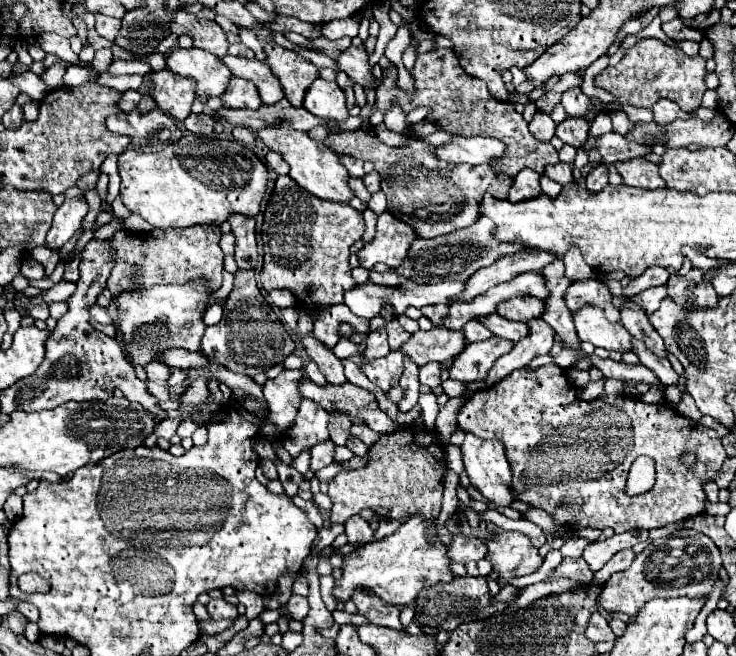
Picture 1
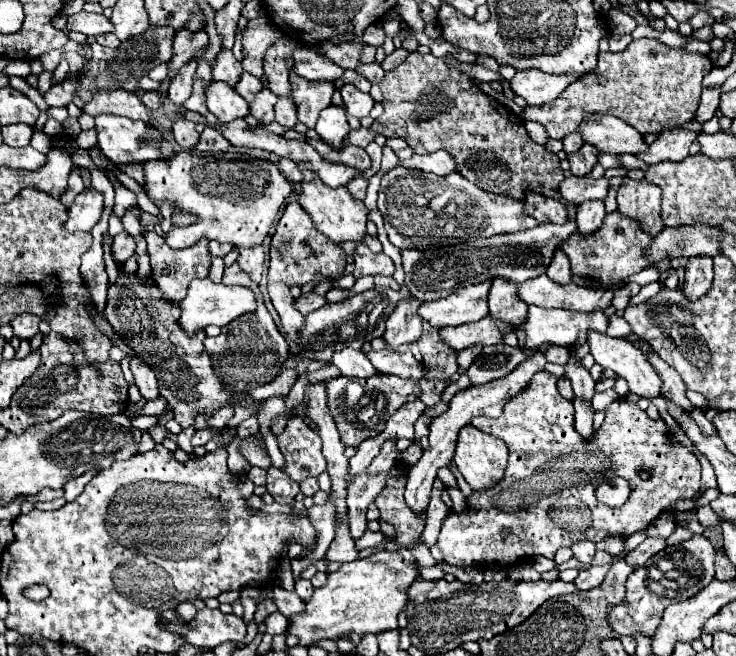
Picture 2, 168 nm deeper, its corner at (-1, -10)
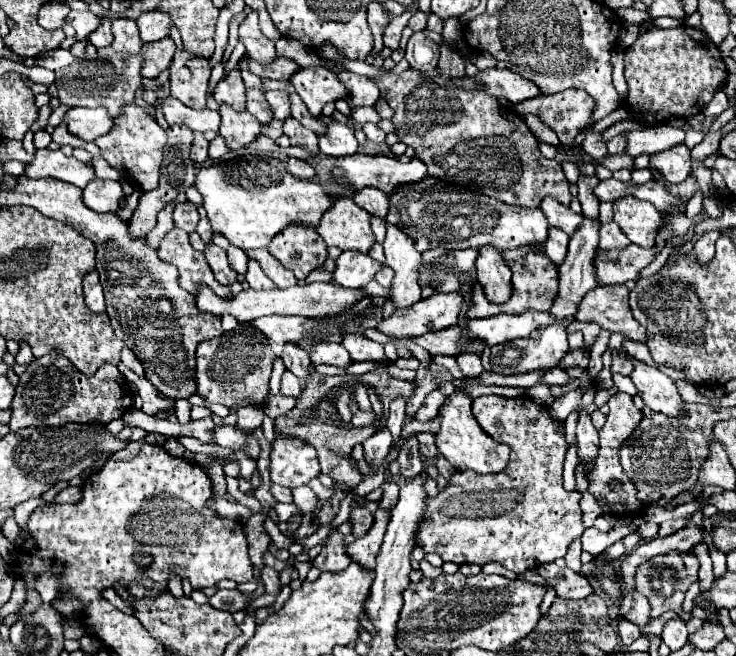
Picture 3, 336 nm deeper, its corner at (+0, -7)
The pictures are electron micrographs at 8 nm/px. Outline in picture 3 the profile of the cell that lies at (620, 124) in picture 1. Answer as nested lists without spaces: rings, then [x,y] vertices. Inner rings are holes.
[[[677,144],[675,148],[651,154],[651,166],[657,168],[669,182],[683,182],[691,172],[689,148],[685,144]]]

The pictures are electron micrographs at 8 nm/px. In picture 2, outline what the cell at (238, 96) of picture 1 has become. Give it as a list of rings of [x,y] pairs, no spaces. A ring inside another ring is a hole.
[[[262,89],[256,95],[256,99],[254,99],[252,107],[250,107],[250,115],[256,117],[262,123],[272,123],[274,121],[274,105],[276,105],[276,99],[278,97],[270,89]]]

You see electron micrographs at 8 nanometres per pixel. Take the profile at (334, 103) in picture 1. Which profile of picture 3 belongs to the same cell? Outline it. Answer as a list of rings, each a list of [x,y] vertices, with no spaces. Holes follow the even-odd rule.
[[[329,116],[327,132],[319,136],[319,150],[325,156],[349,156],[357,152],[357,138],[347,124]]]

